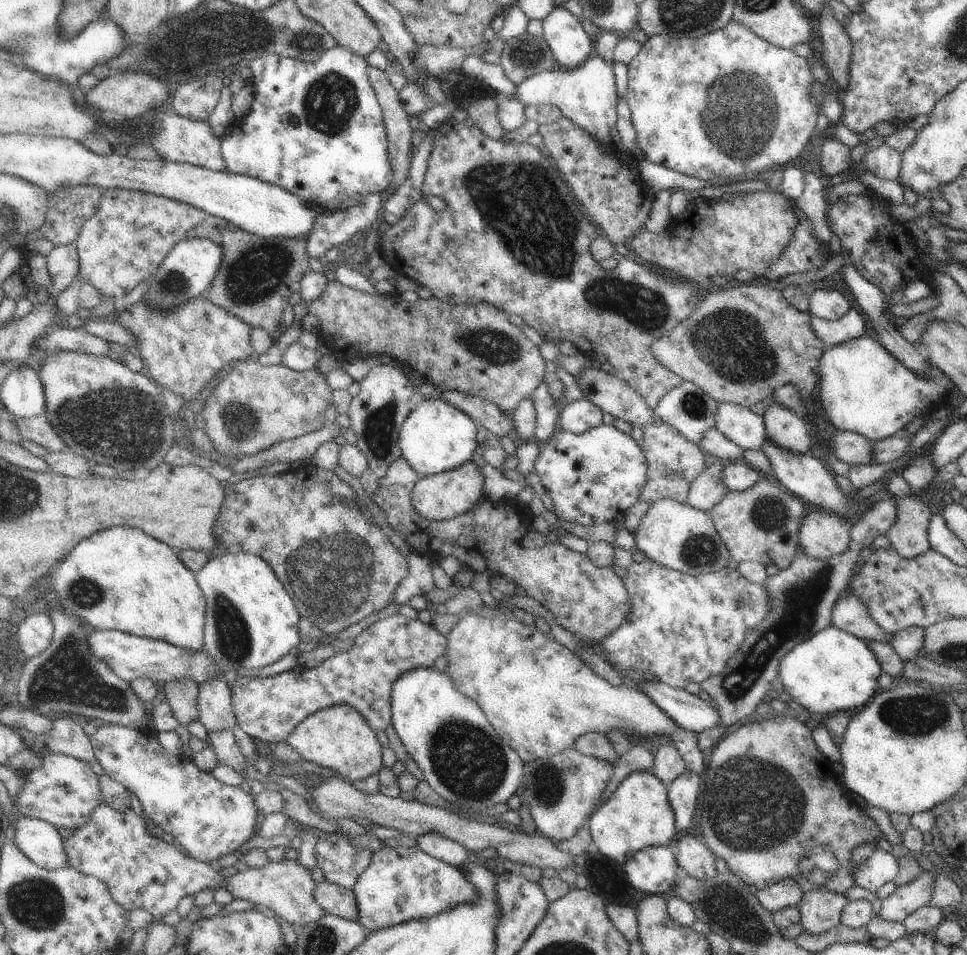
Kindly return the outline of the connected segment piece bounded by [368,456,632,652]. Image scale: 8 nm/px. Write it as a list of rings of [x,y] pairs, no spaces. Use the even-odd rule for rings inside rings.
[[[400,456],[390,466],[386,476],[378,480],[378,492],[368,494],[370,499],[385,513],[388,524],[408,542],[411,550],[420,554],[431,553],[436,561],[455,556],[462,567],[491,577],[506,576],[515,587],[524,589],[524,594],[540,602],[552,612],[563,629],[571,632],[580,644],[599,652],[600,642],[614,634],[626,618],[630,618],[632,600],[625,581],[612,566],[596,568],[587,553],[579,553],[561,544],[548,542],[543,547],[526,548],[523,539],[530,530],[532,519],[526,506],[518,499],[493,500],[484,496],[472,510],[458,518],[436,521],[425,520],[411,502],[414,484],[422,476],[410,468]]]

